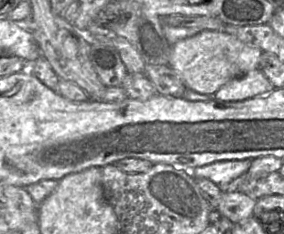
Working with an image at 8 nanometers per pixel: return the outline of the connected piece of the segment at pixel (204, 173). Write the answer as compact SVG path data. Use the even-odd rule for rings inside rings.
M249 159L217 161L195 168L191 173L196 179L209 179L218 185L221 191L229 190L234 181L248 171L251 162Z

